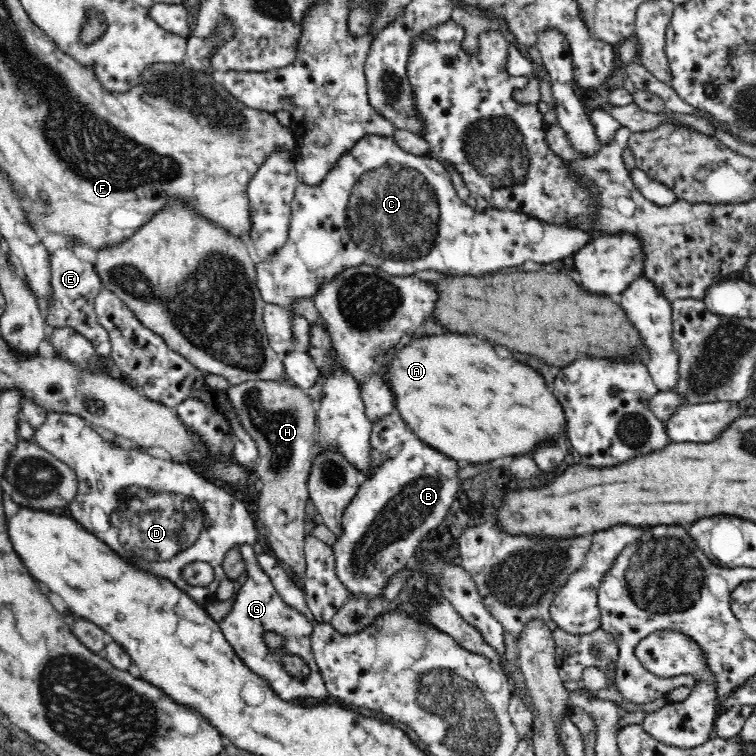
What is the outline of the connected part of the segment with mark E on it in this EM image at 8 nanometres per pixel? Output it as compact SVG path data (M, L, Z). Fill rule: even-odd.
M60 247L48 254L48 263L50 263L50 296L46 298L48 304L44 315L48 328L70 327L92 343L98 356L109 356L111 354L109 332L98 322L94 308L95 298L103 288L98 273L94 271L94 265L78 258L67 247Z

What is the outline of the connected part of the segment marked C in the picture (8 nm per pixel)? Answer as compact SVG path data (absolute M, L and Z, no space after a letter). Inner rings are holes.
M369 135L360 138L356 144L353 144L352 148L348 148L344 154L340 154L340 158L336 160L334 166L330 168L328 174L324 176L324 180L320 182L320 184L314 186L302 183L297 184L295 196L290 207L288 238L286 238L286 242L284 242L280 248L276 248L276 252L272 252L270 257L257 265L256 284L258 285L262 300L264 300L264 304L276 304L280 307L284 307L284 309L290 313L290 323L292 323L292 328L290 329L292 329L293 343L302 344L305 348L304 352L309 352L309 343L310 340L312 340L312 324L310 324L299 312L295 312L293 304L302 299L310 299L310 301L313 301L314 295L323 284L329 283L342 271L346 271L347 268L358 268L362 265L370 265L374 268L384 270L392 276L412 276L416 274L416 272L420 272L420 270L438 270L438 272L443 272L450 277L461 277L466 275L475 277L484 276L485 274L499 272L500 270L506 271L512 267L520 266L520 264L524 264L526 260L533 260L538 264L558 262L566 258L566 256L575 255L576 252L583 246L586 246L593 237L594 236L588 235L588 233L584 231L580 231L580 229L551 225L520 212L508 210L500 211L492 207L486 209L483 213L476 212L476 210L467 206L458 197L449 169L437 158L432 157L430 153L420 156L408 154L408 152L402 151L400 145L392 137Z

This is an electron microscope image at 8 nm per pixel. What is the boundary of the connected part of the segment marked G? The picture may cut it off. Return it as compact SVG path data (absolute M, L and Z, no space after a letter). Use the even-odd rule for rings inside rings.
M244 544L236 548L245 563L248 580L234 596L230 613L218 623L222 634L244 665L257 676L264 678L282 700L323 702L329 694L311 649L312 622L282 601L270 578L260 569L252 546ZM266 633L282 636L278 652L271 652L265 641ZM286 655L298 656L308 665L310 673L304 678L304 684L301 681L294 681L292 675L283 667L283 658Z

